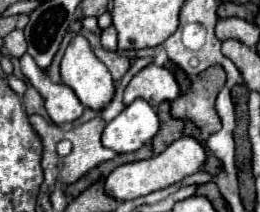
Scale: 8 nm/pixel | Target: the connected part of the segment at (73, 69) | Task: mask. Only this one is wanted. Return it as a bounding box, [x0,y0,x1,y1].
[62,35,114,109]

